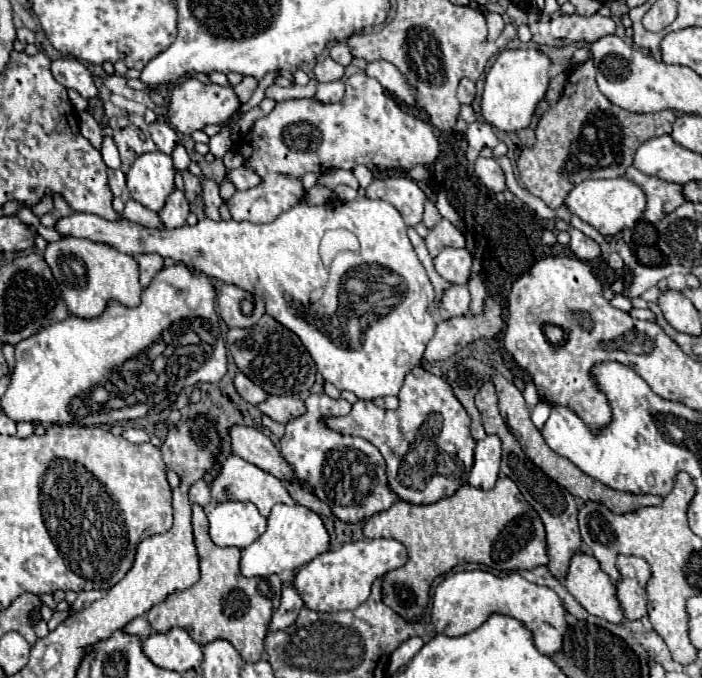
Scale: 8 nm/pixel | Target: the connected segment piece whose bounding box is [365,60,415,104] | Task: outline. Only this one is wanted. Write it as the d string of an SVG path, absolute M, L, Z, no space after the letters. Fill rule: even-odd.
M379 60L379 62L371 62L365 70L365 74L369 74L371 78L379 80L381 86L385 90L389 90L391 94L395 94L399 100L403 100L405 104L413 104L415 102L415 94L413 94L413 88L405 82L405 78L401 76L401 72L385 62L385 60Z

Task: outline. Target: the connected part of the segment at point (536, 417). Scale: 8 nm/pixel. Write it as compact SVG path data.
M539 402L539 404L537 404L535 408L533 408L531 420L533 424L535 424L537 428L539 428L539 430L541 430L543 426L545 426L545 422L547 421L550 412L551 406L549 406L547 402Z

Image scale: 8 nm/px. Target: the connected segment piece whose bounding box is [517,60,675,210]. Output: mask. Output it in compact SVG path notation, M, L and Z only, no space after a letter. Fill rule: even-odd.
M587 60L569 76L561 100L553 108L549 108L535 126L535 138L537 138L535 146L521 150L519 160L517 160L519 178L521 178L523 186L533 196L541 198L551 210L561 208L565 204L565 194L569 194L569 190L583 180L623 176L625 170L633 164L633 154L639 144L643 144L645 140L649 140L653 136L671 134L671 130L673 130L675 114L671 110L661 110L655 114L633 114L629 110L623 110L623 108L611 104L601 94L601 90L597 88L597 82L595 82L595 74L597 74L597 70L593 66L593 60Z

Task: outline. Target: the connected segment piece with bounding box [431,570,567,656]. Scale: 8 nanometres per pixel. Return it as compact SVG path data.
M471 570L449 574L433 594L431 608L431 624L435 634L449 634L449 638L457 638L479 628L491 614L505 614L517 618L533 636L533 644L539 652L551 656L561 648L563 634L567 630L565 624L565 608L561 606L559 596L545 588L527 582L519 574L511 574L505 578L497 578L491 572Z

